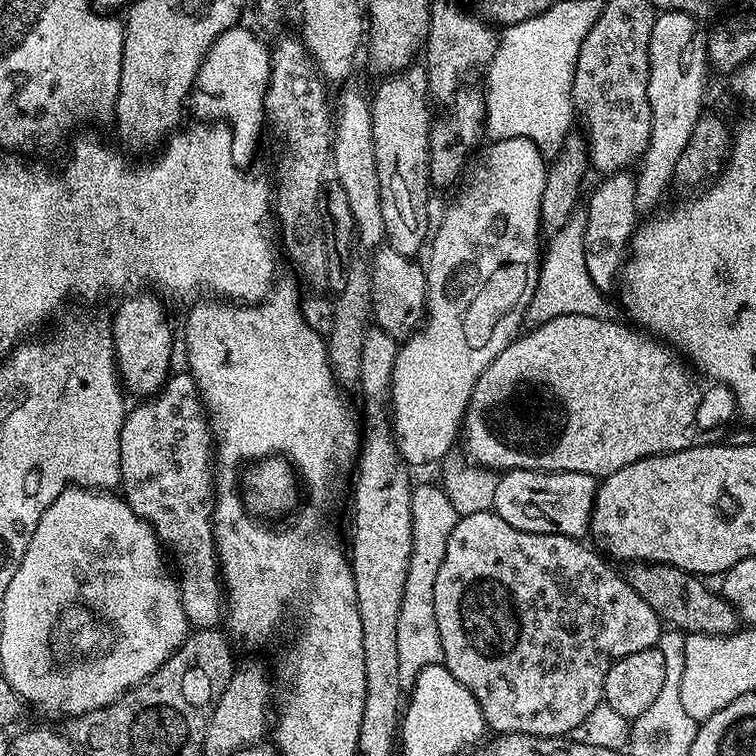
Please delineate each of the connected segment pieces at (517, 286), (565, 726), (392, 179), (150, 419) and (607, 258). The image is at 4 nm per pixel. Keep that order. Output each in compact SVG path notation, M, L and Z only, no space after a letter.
M521 136L506 140L492 140L489 145L489 148L477 158L476 165L474 165L474 160L471 167L467 169L466 175L459 185L459 188L461 187L460 193L453 198L452 204L450 200L450 203L445 207L442 226L434 229L434 235L430 240L430 247L426 252L426 257L428 256L428 264L426 263L426 271L428 273L428 310L424 317L424 323L399 345L396 361L394 362L390 420L392 431L396 438L396 445L400 451L400 457L409 466L432 464L435 460L442 459L451 450L452 443L455 442L456 438L458 440L458 437L461 435L464 412L468 409L470 394L474 390L474 386L478 382L482 370L486 370L486 366L490 366L490 362L494 362L494 358L498 358L498 354L502 354L502 350L509 342L521 335L522 329L526 324L525 316L527 308L531 304L531 299L534 298L534 292L539 282L542 261L540 199L546 190L546 178L548 177L550 167L549 161L544 161L547 160L545 153L541 152L537 144Z
M494 510L461 516L448 536L446 558L442 558L442 566L438 566L438 578L434 578L434 618L438 618L438 634L442 638L442 663L450 670L450 674L454 674L454 678L458 678L458 682L462 682L462 686L466 686L466 690L470 690L470 694L474 694L484 715L485 725L491 731L493 728L493 733L521 732L531 736L567 737L602 703L610 666L626 658L626 654L638 654L638 650L657 647L662 631L660 616L628 585L619 571L615 572L611 568L613 565L595 547L587 548L584 542L575 536L518 530Z
M413 62L400 71L385 75L371 97L372 129L374 130L374 158L378 166L380 205L386 222L387 247L409 258L423 253L430 236L428 227L428 134L434 127L428 113L428 69Z
M187 371L169 376L164 387L154 396L139 401L136 409L124 418L120 435L120 482L123 499L156 531L161 545L180 567L178 583L182 610L193 629L215 628L226 616L226 593L220 574L220 557L216 552L216 535L212 529L212 507L216 501L214 471L214 437L212 425L200 399L200 391Z
M631 171L614 172L603 177L604 180L592 192L592 197L588 200L588 208L586 208L587 220L585 222L585 250L586 250L586 266L588 267L590 278L593 284L604 294L614 288L618 280L618 269L621 267L622 261L625 259L626 253L630 248L632 233L637 227L638 209L636 206L636 176Z

